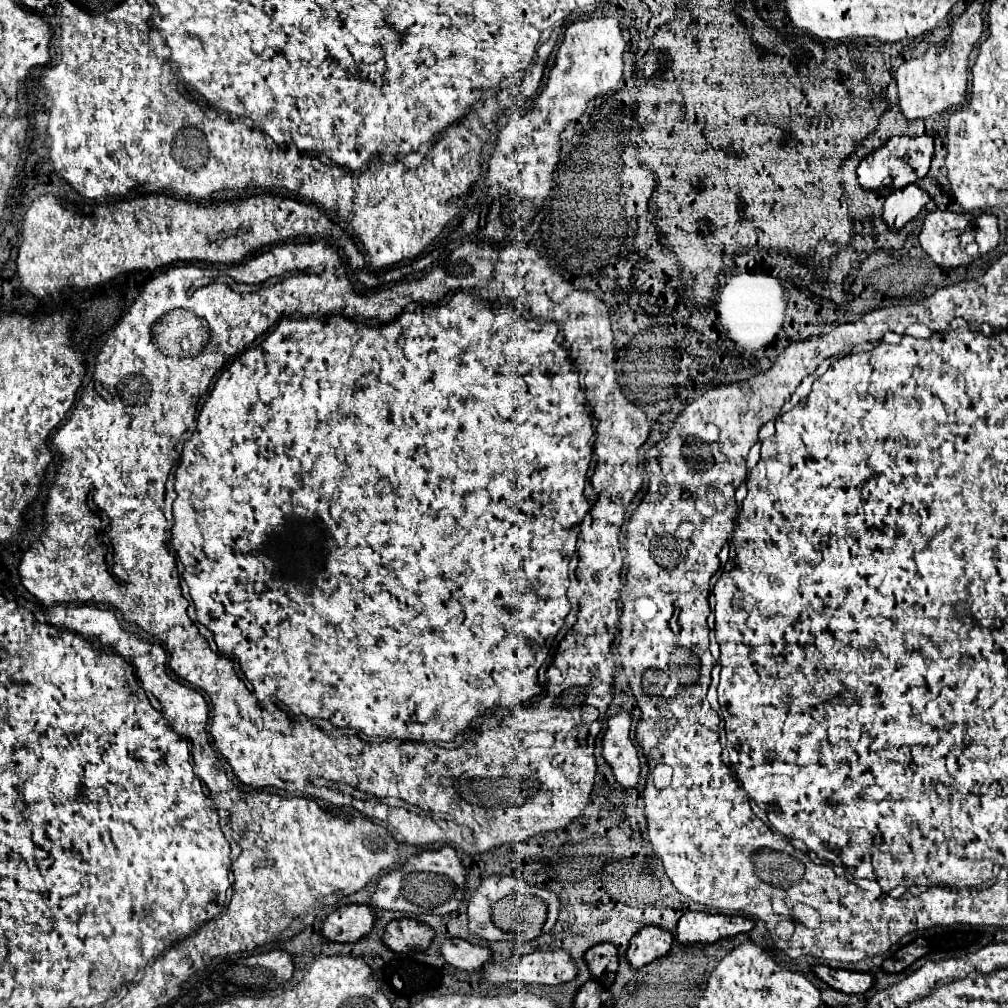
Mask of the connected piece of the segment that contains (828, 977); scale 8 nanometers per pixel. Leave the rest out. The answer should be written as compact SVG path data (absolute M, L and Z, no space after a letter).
M825 965L815 967L817 977L827 983L831 989L841 993L865 993L875 985L875 977L871 973L859 973L859 971L847 971L847 969L831 969Z

